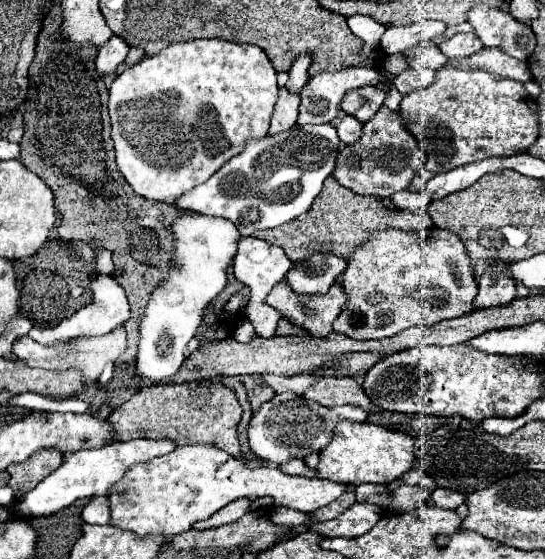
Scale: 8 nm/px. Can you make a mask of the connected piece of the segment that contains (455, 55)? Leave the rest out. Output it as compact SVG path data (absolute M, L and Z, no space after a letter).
M456 33L452 39L440 45L440 51L448 59L464 59L464 57L478 53L480 49L484 49L484 45L474 33Z

